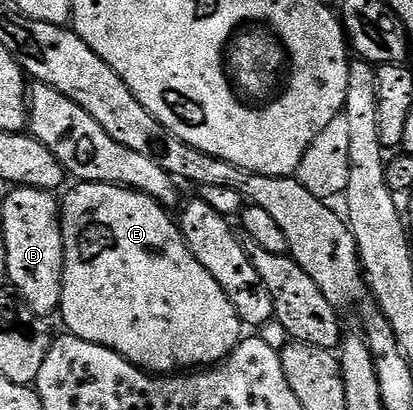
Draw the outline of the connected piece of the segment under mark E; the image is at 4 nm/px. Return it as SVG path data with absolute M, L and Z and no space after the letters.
M78 183L75 189L67 195L66 201L60 205L60 220L62 223L62 238L64 239L64 275L62 276L62 304L60 306L60 318L66 324L67 334L84 339L88 343L96 343L116 351L124 359L128 359L133 365L145 369L151 375L170 375L175 372L174 365L179 365L179 370L194 371L199 367L213 367L226 360L230 352L238 346L238 342L244 336L244 326L236 315L236 307L228 303L228 295L220 291L220 283L212 279L200 263L188 251L188 247L182 238L182 232L177 227L175 218L170 218L165 208L159 205L148 195L138 193L135 189L124 189L121 185L96 185L93 183Z

